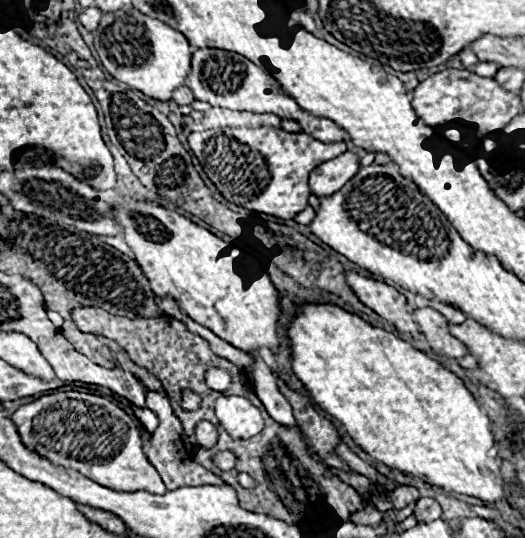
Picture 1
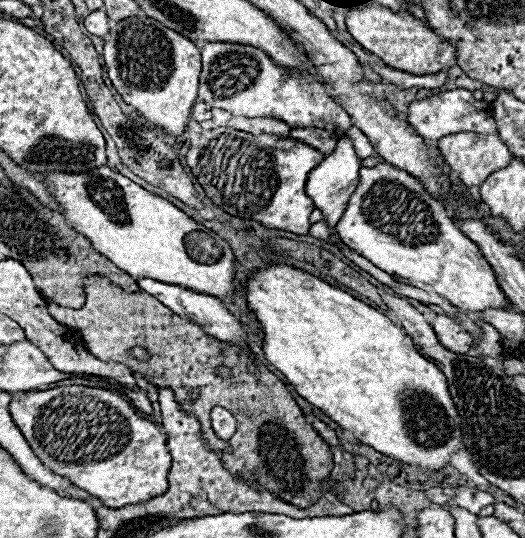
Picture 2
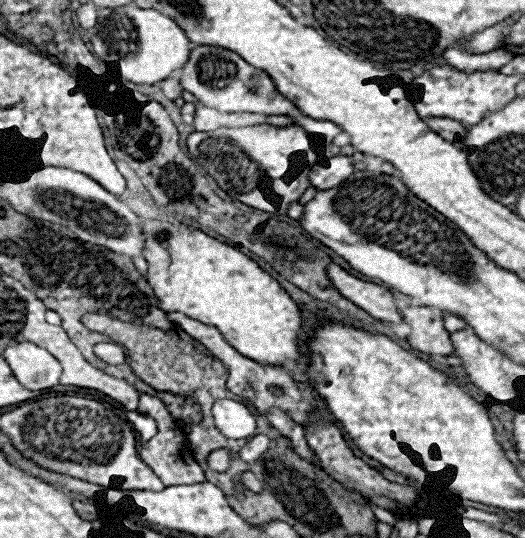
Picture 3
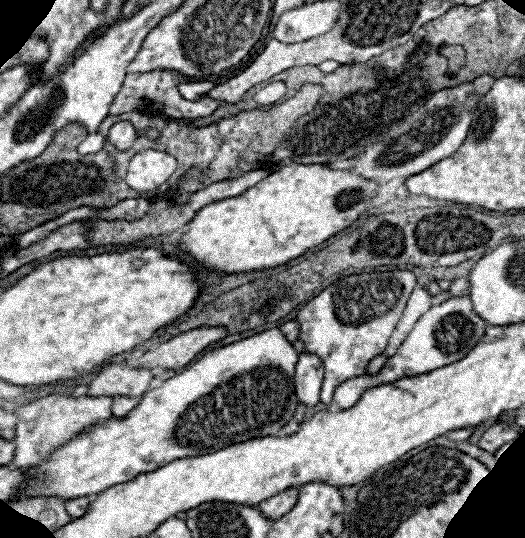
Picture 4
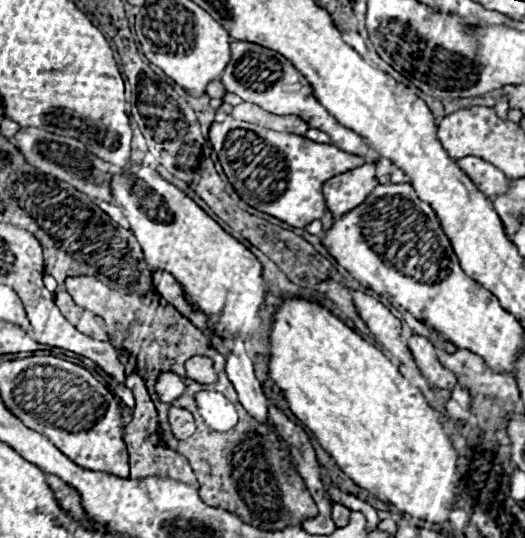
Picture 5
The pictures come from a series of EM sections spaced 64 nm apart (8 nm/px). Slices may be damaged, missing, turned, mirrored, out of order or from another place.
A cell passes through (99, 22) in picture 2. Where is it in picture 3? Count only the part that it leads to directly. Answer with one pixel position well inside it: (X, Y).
(87, 15)

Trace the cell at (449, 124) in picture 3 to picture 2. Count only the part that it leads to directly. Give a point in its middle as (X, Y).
(474, 156)

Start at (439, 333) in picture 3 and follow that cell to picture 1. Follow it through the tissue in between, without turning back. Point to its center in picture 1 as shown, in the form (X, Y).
(434, 327)

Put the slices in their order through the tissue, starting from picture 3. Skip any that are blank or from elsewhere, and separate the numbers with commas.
3, 4, 1, 5, 2

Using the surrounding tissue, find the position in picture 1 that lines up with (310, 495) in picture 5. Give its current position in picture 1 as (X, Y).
(346, 484)

